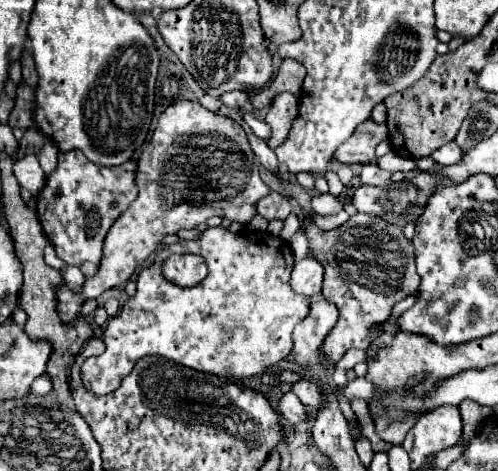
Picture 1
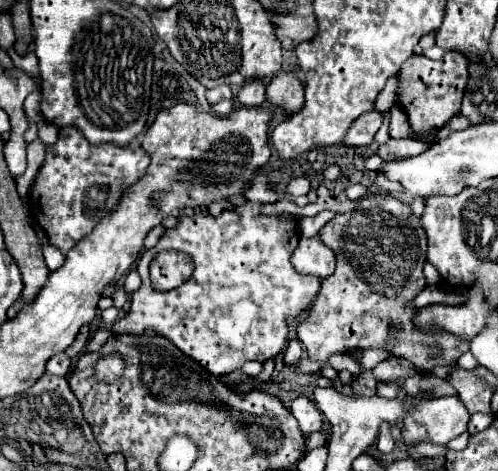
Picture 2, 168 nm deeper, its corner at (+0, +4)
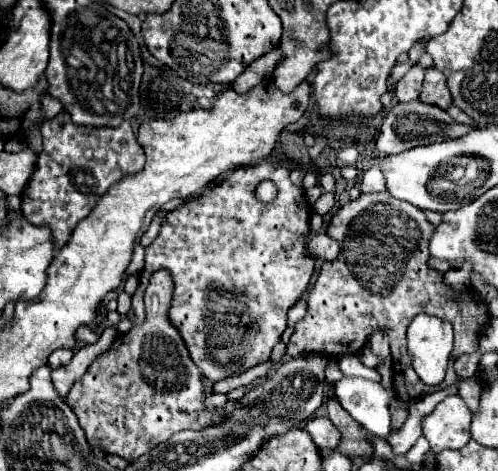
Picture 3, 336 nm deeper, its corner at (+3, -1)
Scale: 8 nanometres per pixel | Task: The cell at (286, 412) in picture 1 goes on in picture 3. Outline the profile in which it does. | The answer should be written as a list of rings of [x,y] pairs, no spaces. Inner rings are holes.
[[[314,417],[306,423],[306,431],[320,449],[336,449],[340,443],[340,431],[332,425],[328,417]]]

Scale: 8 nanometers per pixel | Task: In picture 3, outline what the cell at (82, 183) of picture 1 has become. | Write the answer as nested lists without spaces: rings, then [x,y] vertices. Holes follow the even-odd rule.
[[[64,111],[48,121],[42,129],[42,151],[38,153],[36,169],[22,191],[22,213],[34,225],[50,225],[54,247],[60,249],[68,241],[76,223],[90,215],[94,203],[120,177],[142,171],[144,151],[136,141],[130,123],[120,127],[86,127],[76,125]]]

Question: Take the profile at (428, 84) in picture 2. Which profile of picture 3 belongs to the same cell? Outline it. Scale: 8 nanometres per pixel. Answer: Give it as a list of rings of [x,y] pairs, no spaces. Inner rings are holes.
[[[436,67],[426,69],[424,85],[422,85],[422,91],[420,91],[420,101],[442,107],[442,109],[446,109],[452,103],[444,75],[440,75],[440,71],[436,71]]]

